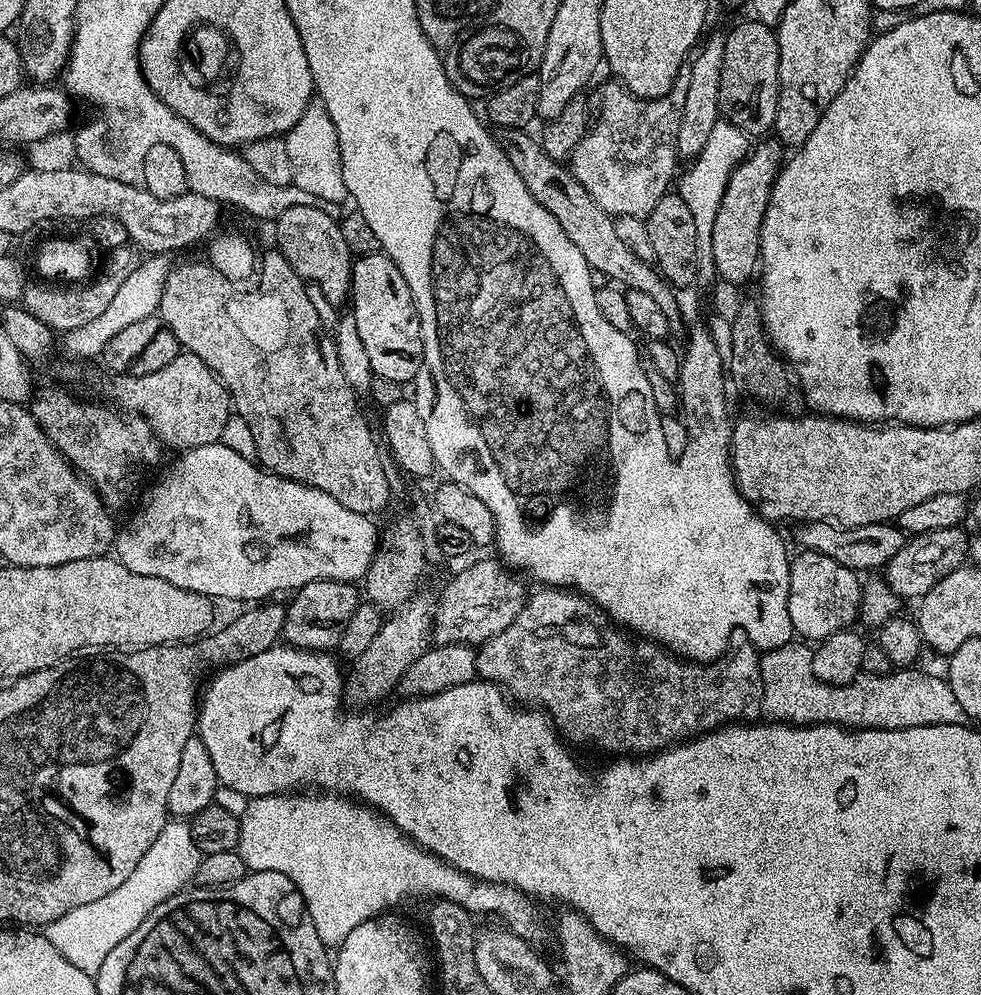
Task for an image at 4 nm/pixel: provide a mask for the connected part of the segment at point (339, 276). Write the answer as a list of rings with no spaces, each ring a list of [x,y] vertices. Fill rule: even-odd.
[[[314,205],[291,206],[274,221],[274,227],[276,227],[275,247],[286,258],[286,262],[290,262],[290,266],[299,274],[301,280],[305,282],[313,280],[320,287],[326,303],[347,305],[352,294],[354,253],[350,250],[350,246],[346,246],[346,238],[342,238],[340,221],[330,217],[321,209],[316,209]]]

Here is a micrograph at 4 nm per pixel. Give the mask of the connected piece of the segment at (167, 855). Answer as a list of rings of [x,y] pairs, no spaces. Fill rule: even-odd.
[[[173,819],[164,825],[162,834],[150,842],[150,850],[142,854],[138,866],[134,866],[130,878],[126,878],[122,886],[110,890],[110,894],[95,902],[86,902],[86,906],[77,906],[75,910],[70,910],[70,914],[62,914],[62,918],[46,925],[42,935],[48,939],[50,946],[54,946],[54,950],[58,950],[58,954],[62,954],[62,958],[66,958],[66,962],[78,966],[78,970],[95,974],[122,938],[130,938],[130,934],[134,934],[134,930],[138,930],[138,926],[142,926],[142,922],[146,922],[149,914],[162,906],[162,902],[195,881],[201,855],[191,827],[183,819]]]

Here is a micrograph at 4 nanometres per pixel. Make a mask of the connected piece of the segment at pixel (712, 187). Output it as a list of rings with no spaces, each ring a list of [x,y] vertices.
[[[722,118],[714,126],[714,130],[710,130],[710,135],[706,137],[706,146],[702,146],[700,153],[689,163],[692,165],[685,172],[683,169],[679,173],[678,191],[682,202],[686,202],[686,207],[690,209],[690,215],[694,218],[694,231],[698,234],[698,254],[702,258],[711,257],[712,235],[718,218],[718,206],[722,206],[724,201],[726,182],[730,182],[734,170],[739,168],[740,163],[748,159],[750,151],[748,140],[749,133]]]

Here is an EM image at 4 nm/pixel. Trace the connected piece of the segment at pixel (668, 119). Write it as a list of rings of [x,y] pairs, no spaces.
[[[685,62],[678,70],[674,86],[657,100],[643,100],[619,82],[611,82],[602,88],[602,114],[595,117],[582,142],[572,151],[570,171],[574,178],[586,188],[591,198],[602,206],[613,218],[618,216],[638,216],[646,218],[654,206],[673,187],[677,175],[678,122],[682,122],[682,106],[686,102],[686,90],[690,86],[690,63]]]

